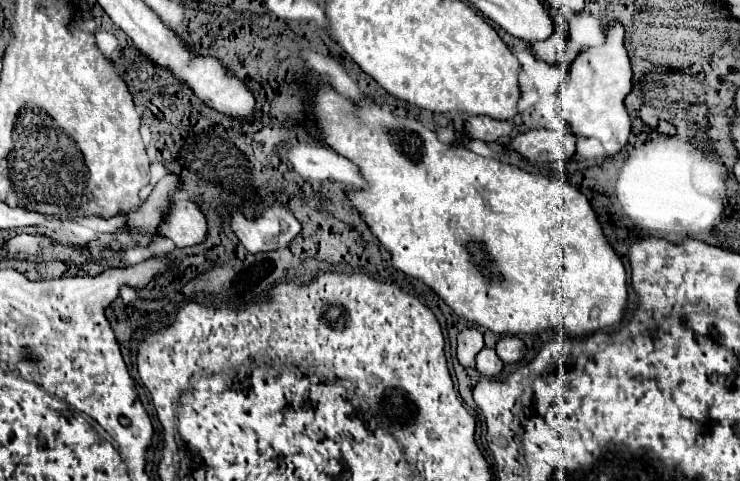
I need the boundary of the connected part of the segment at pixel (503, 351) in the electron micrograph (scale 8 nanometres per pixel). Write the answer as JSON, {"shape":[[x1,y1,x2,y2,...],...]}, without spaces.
{"shape":[[502,337,496,345,496,353,500,355,500,359,506,363,506,365,514,365,514,363,520,363,524,361,528,349,526,345,522,343,522,339,518,337]]}

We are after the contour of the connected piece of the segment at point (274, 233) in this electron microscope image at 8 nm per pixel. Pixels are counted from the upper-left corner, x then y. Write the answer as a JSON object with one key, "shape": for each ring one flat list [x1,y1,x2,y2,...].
{"shape":[[272,205,256,221,232,213,232,231,250,253,268,253,288,247,300,233,302,225,282,205]]}

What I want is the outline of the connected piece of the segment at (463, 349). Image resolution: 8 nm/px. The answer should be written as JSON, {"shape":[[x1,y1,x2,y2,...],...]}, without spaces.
{"shape":[[464,329,458,333,458,361,462,367,470,369,476,365,476,355,484,349,482,333,476,329]]}

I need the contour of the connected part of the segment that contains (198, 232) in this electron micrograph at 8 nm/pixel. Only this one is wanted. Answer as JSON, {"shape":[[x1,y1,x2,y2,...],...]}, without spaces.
{"shape":[[176,195,176,205,168,213,168,221,160,225,160,235,176,243,176,247,200,245,208,235,208,221,196,201,188,201]]}

